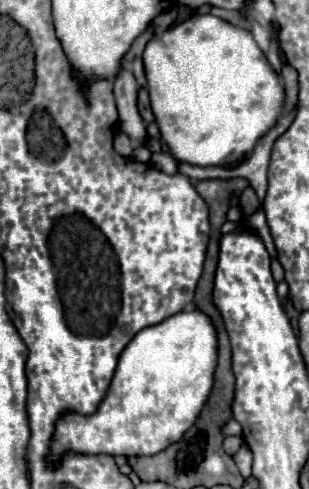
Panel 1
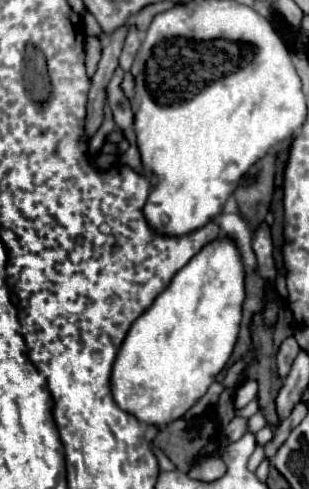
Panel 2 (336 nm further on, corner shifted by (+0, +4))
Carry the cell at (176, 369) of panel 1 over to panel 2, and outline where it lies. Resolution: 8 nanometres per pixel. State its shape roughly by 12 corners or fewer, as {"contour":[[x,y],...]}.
{"contour":[[232,240],[206,244],[132,324],[114,402],[182,418],[242,320]]}

